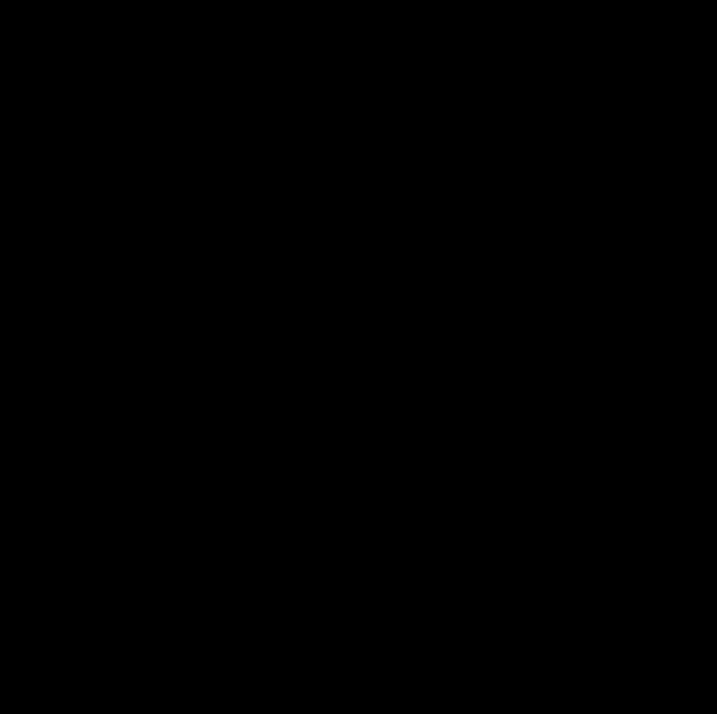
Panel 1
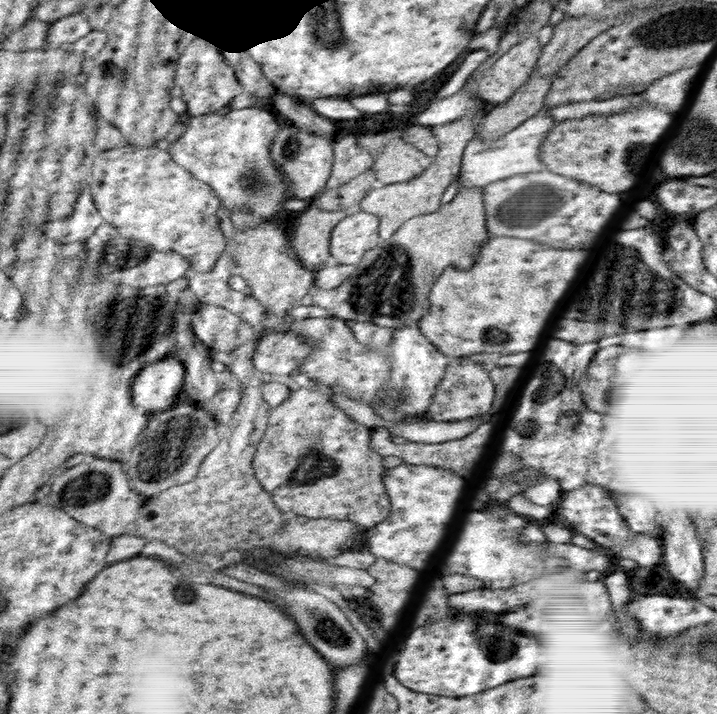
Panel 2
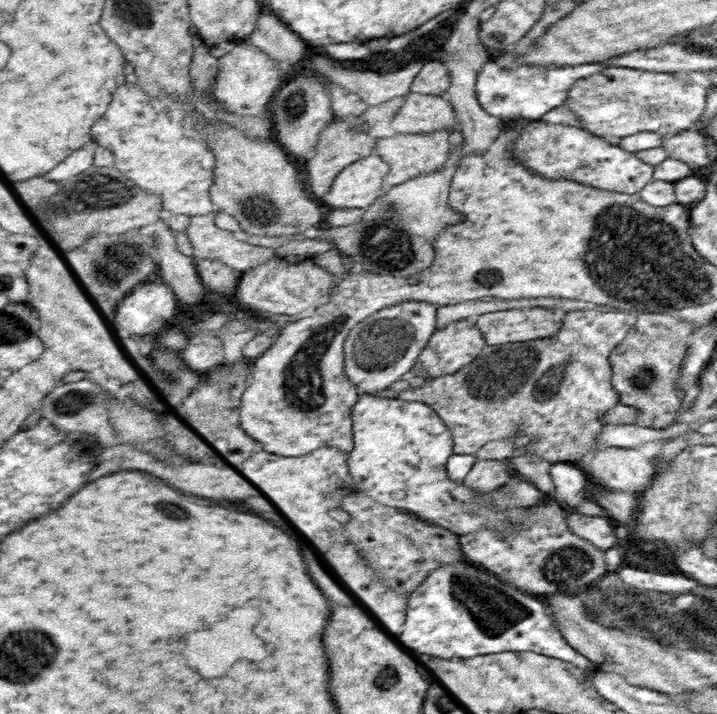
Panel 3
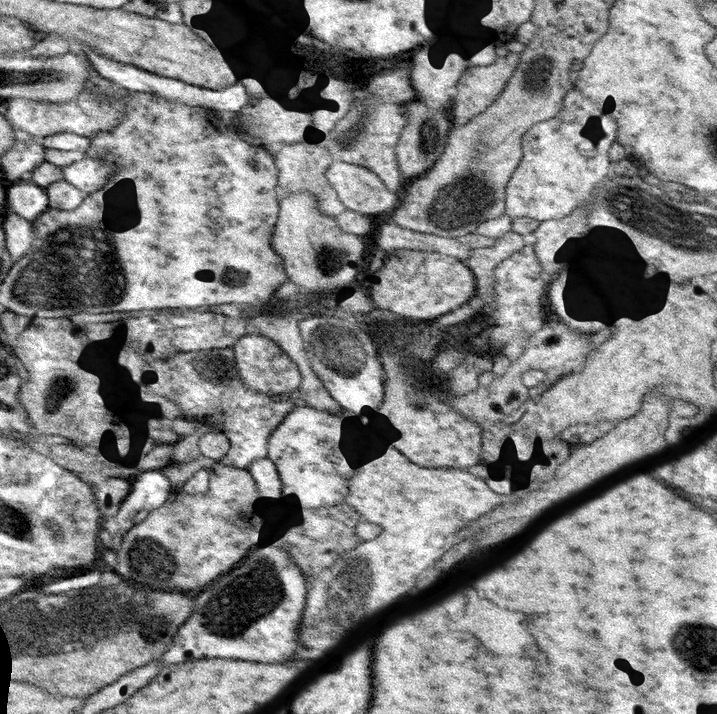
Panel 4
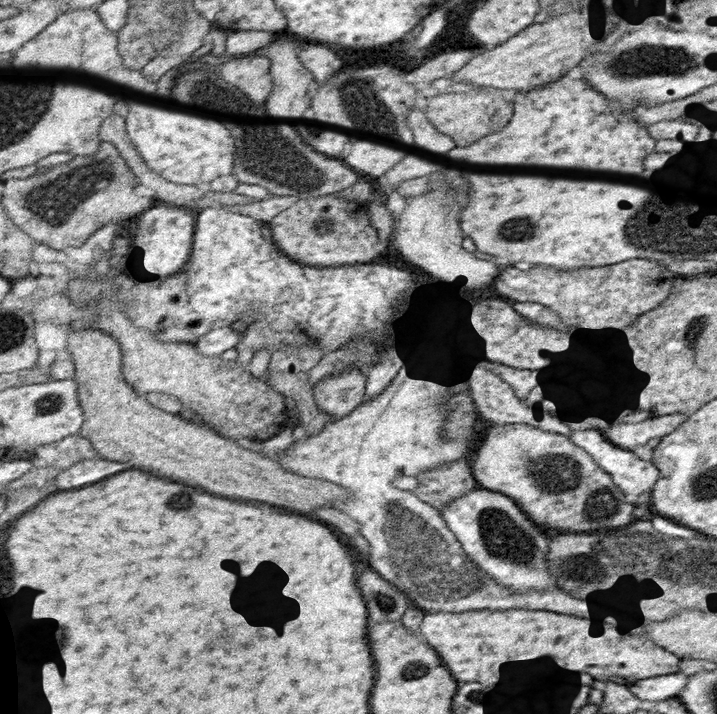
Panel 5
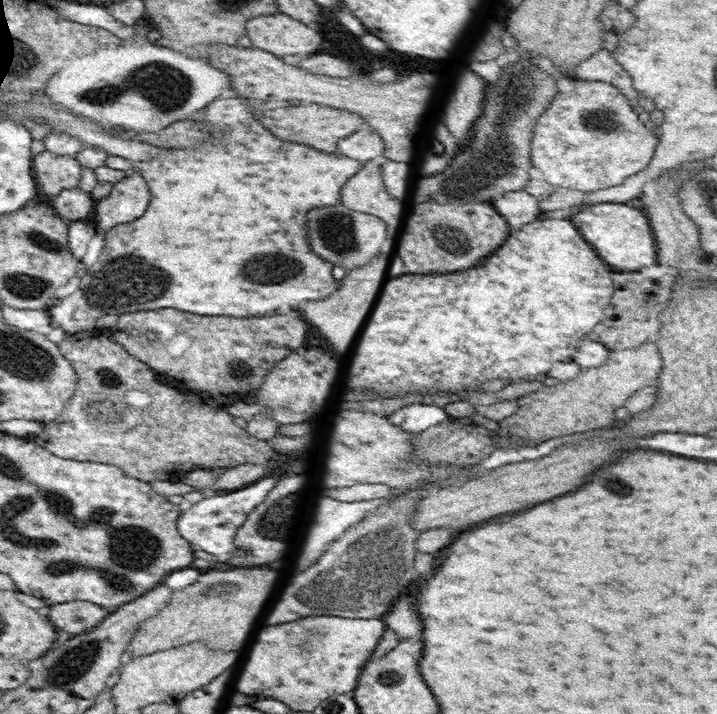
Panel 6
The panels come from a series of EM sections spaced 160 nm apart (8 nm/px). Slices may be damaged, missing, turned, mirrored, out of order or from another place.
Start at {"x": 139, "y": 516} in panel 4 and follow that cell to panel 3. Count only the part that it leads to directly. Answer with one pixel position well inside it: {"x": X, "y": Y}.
{"x": 568, "y": 481}

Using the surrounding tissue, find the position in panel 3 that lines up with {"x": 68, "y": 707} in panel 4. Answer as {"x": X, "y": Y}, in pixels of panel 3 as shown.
{"x": 650, "y": 694}

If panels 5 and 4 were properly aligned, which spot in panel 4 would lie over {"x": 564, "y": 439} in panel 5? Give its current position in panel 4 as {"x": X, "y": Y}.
{"x": 191, "y": 484}

